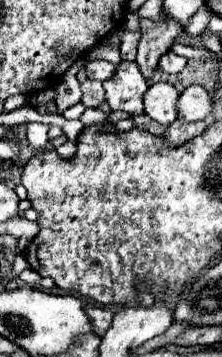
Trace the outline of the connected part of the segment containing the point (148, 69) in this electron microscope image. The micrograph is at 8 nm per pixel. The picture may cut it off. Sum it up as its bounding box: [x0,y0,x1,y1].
[136,19,182,85]

